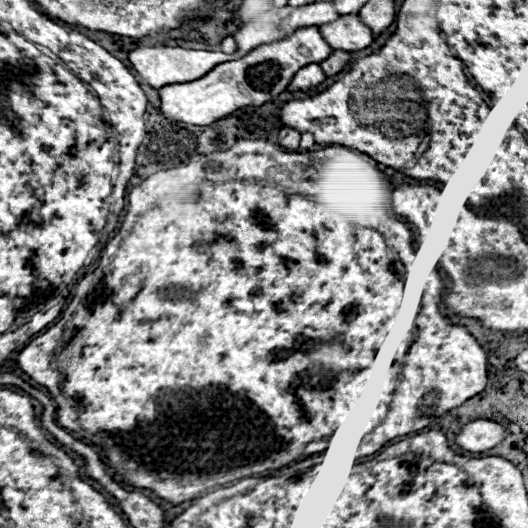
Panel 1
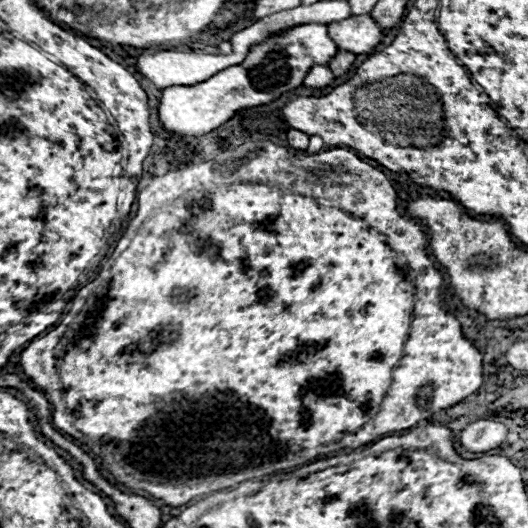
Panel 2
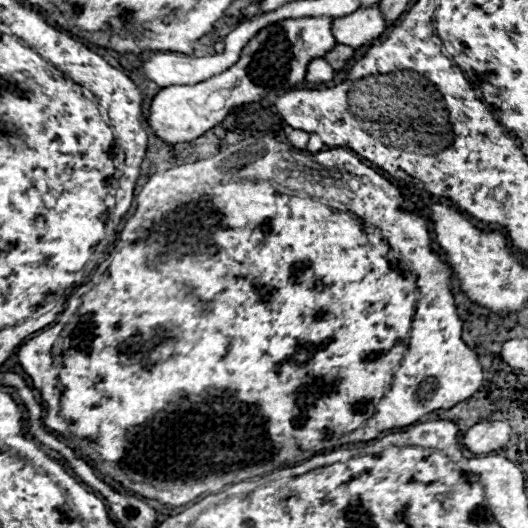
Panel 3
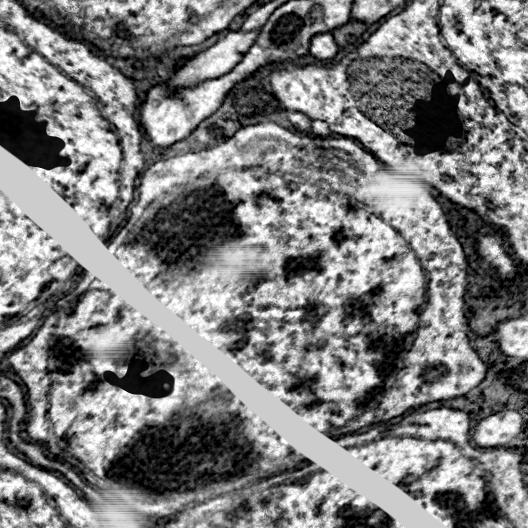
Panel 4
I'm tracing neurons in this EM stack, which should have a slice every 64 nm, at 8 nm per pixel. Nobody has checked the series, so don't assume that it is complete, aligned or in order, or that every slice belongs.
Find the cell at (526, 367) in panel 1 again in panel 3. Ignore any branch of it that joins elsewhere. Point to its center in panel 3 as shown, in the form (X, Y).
(524, 354)

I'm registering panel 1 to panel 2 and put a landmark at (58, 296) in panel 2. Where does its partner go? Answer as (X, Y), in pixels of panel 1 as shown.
(53, 293)

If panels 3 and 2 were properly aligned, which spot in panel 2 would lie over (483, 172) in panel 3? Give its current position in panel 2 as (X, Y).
(483, 172)

